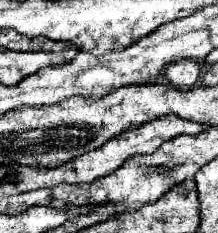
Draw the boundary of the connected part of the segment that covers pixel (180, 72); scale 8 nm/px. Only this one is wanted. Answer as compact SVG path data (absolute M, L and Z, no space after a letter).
M180 59L166 67L166 79L174 87L192 87L200 75L200 63L192 59Z

